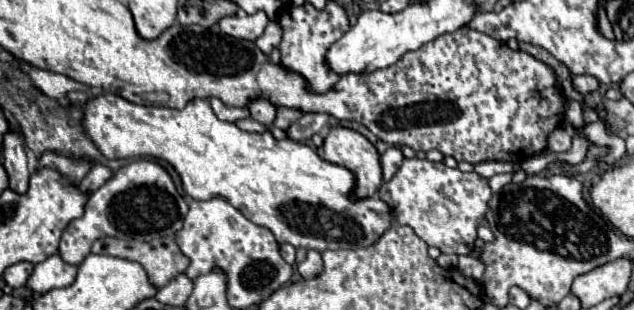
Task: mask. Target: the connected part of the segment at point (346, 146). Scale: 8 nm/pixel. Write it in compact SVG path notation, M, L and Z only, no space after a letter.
M335 125L329 129L325 143L325 159L329 163L351 169L357 177L357 197L375 195L381 187L381 163L377 149L361 133Z

